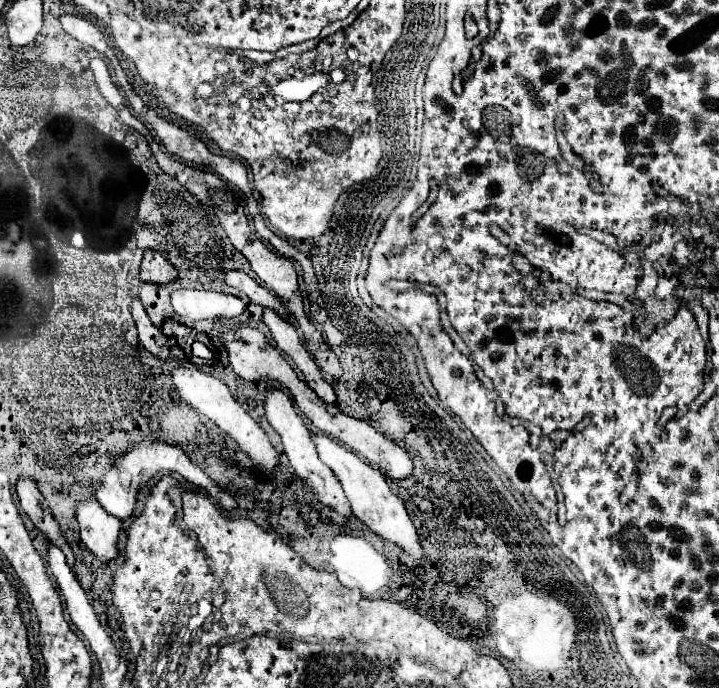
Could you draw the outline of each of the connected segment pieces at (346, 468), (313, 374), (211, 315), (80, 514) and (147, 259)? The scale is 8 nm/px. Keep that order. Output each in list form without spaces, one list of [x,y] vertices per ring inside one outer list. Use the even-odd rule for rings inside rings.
[[[311,433],[311,439],[317,447],[319,459],[337,475],[339,483],[343,485],[343,491],[351,503],[351,511],[357,519],[361,519],[371,531],[375,531],[377,535],[385,537],[387,541],[399,545],[401,549],[405,549],[407,553],[411,553],[415,559],[423,557],[421,545],[419,545],[419,537],[415,533],[415,527],[405,511],[403,501],[389,489],[385,475],[381,475],[379,469],[367,465],[361,457],[357,457],[353,451],[341,447],[339,443],[335,443],[331,437],[323,435],[323,433]]]
[[[265,307],[263,309],[263,323],[269,327],[273,341],[277,345],[277,349],[287,355],[303,373],[305,383],[325,401],[325,403],[335,403],[335,391],[333,387],[321,377],[319,367],[315,365],[313,357],[307,353],[303,341],[297,335],[297,329],[293,325],[287,323],[285,317],[281,317],[279,313],[275,313],[273,309]]]
[[[177,289],[173,291],[171,303],[177,315],[183,315],[195,321],[237,317],[245,309],[245,303],[235,295],[203,291],[203,289]]]
[[[85,499],[77,505],[75,517],[79,523],[79,533],[83,543],[101,561],[111,561],[117,557],[117,535],[121,529],[121,519],[109,515],[97,499]]]
[[[149,249],[143,255],[139,277],[141,281],[147,281],[147,283],[169,283],[177,279],[177,269],[161,253]]]

